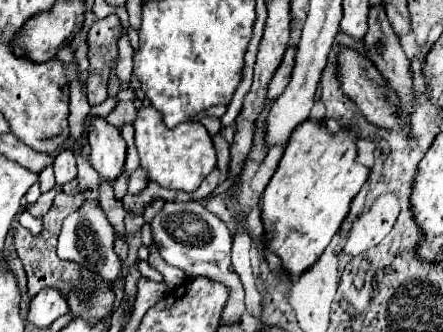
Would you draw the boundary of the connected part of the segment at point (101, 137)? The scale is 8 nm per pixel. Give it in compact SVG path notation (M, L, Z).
M95 118L89 124L89 144L91 154L89 162L99 172L101 180L113 182L119 174L123 174L127 146L119 130L111 126L105 118Z

